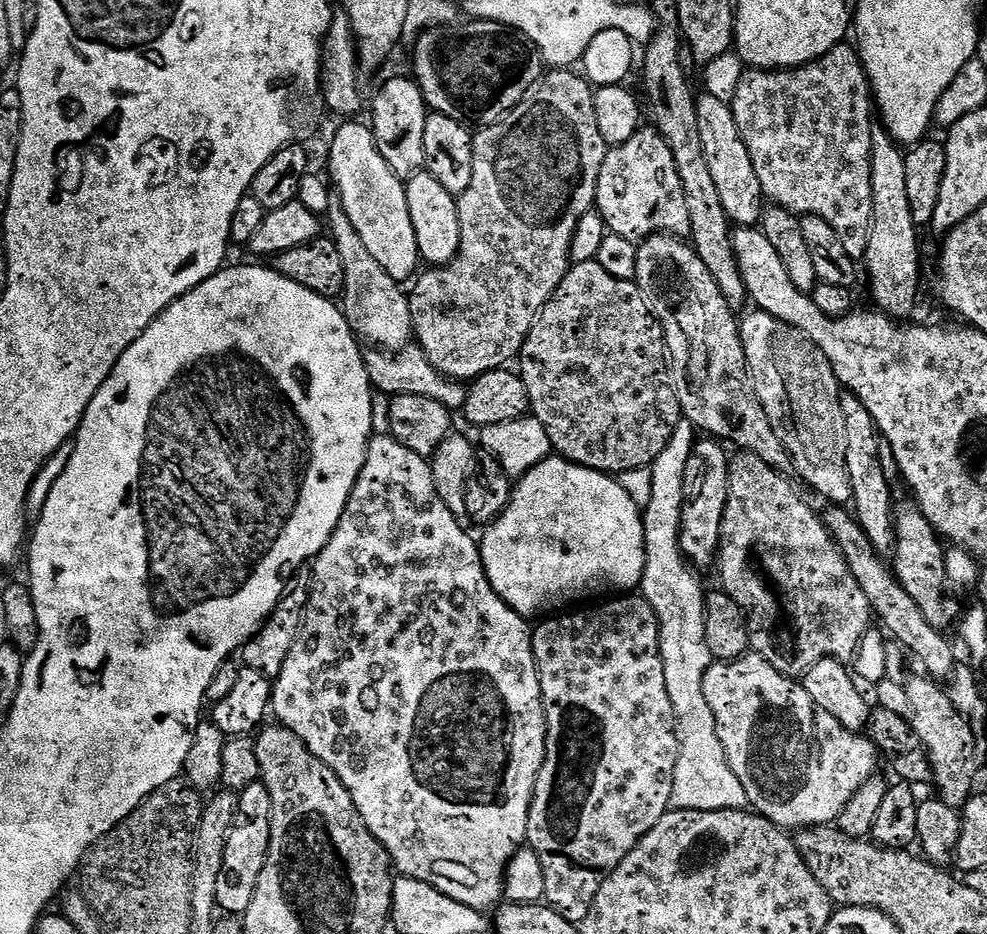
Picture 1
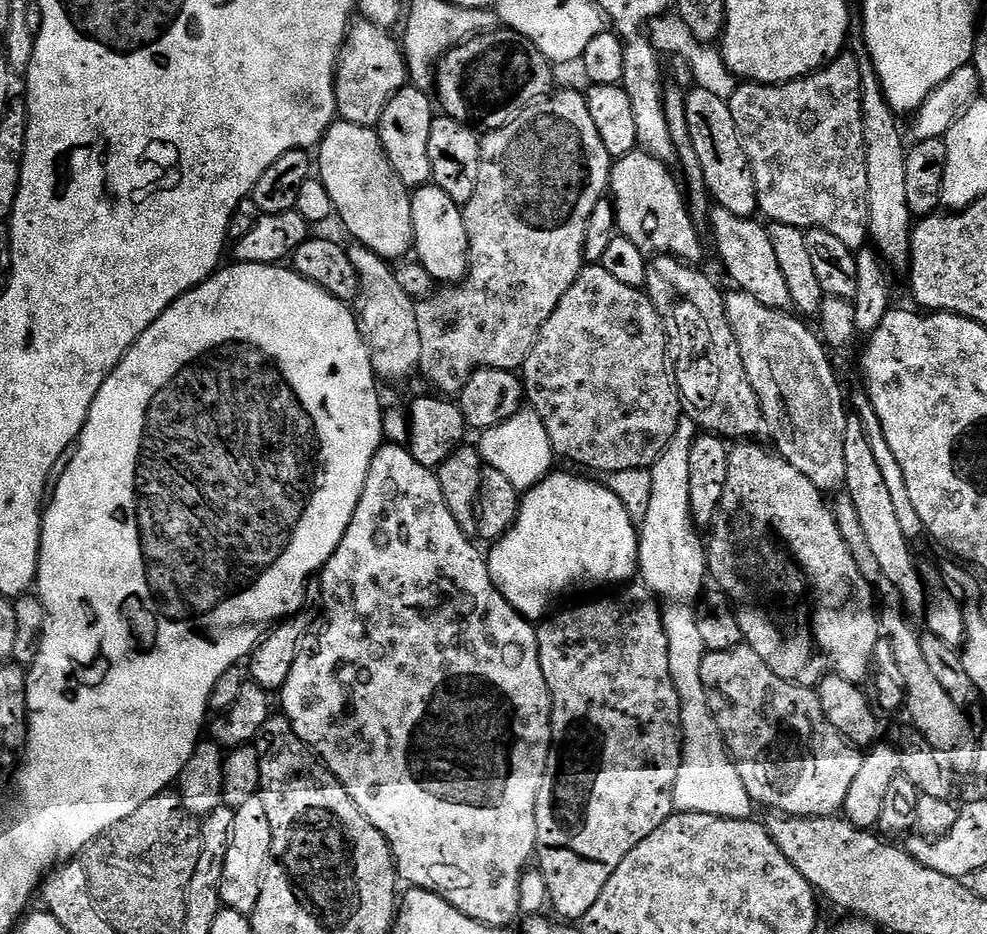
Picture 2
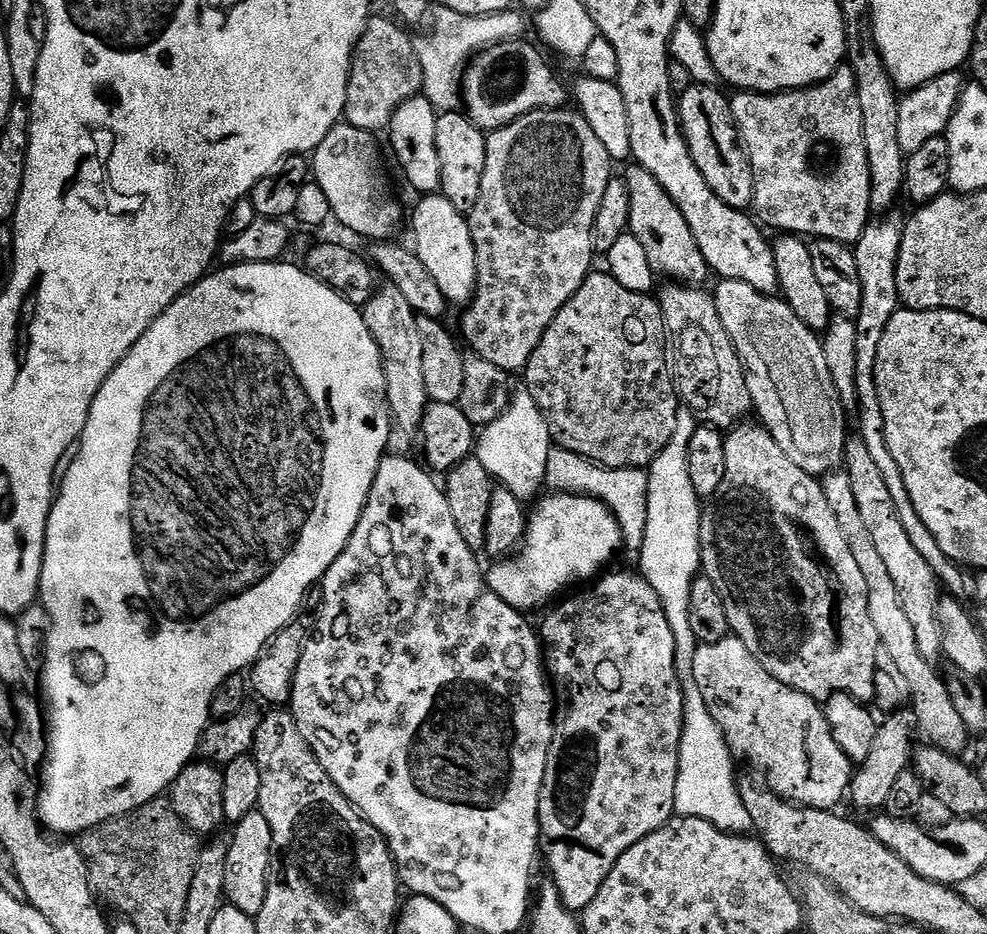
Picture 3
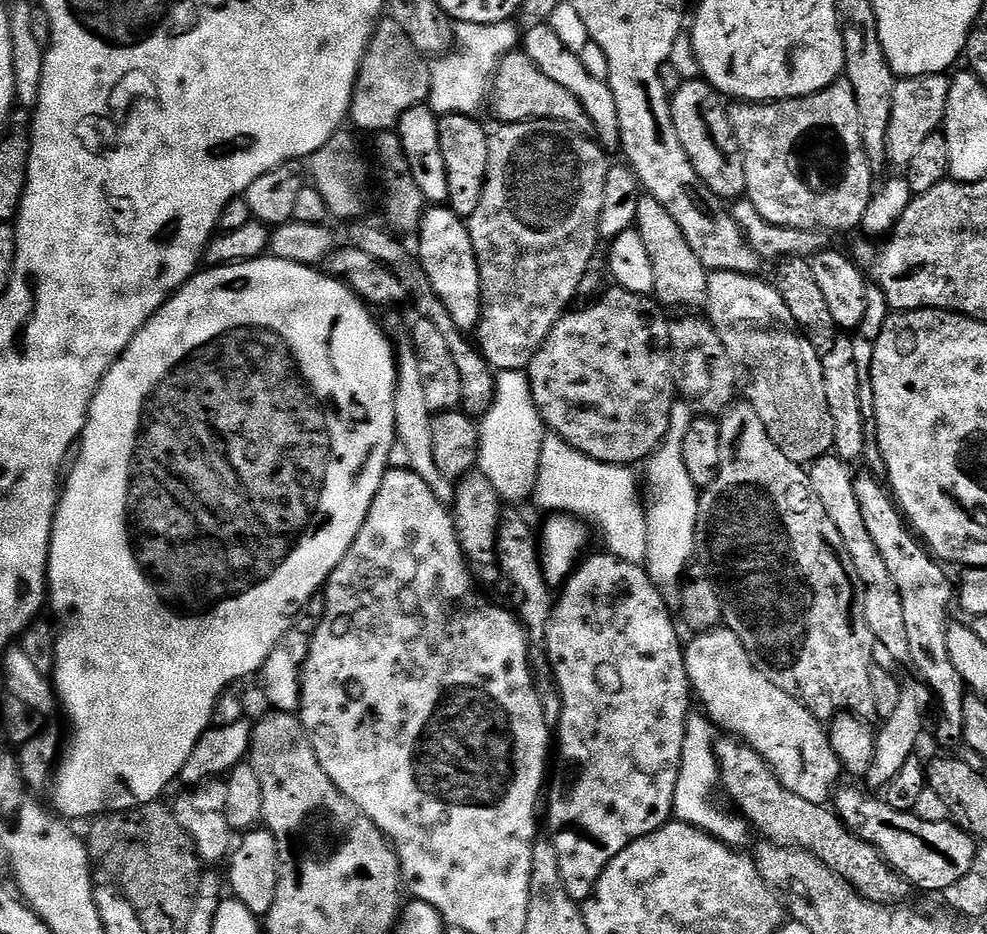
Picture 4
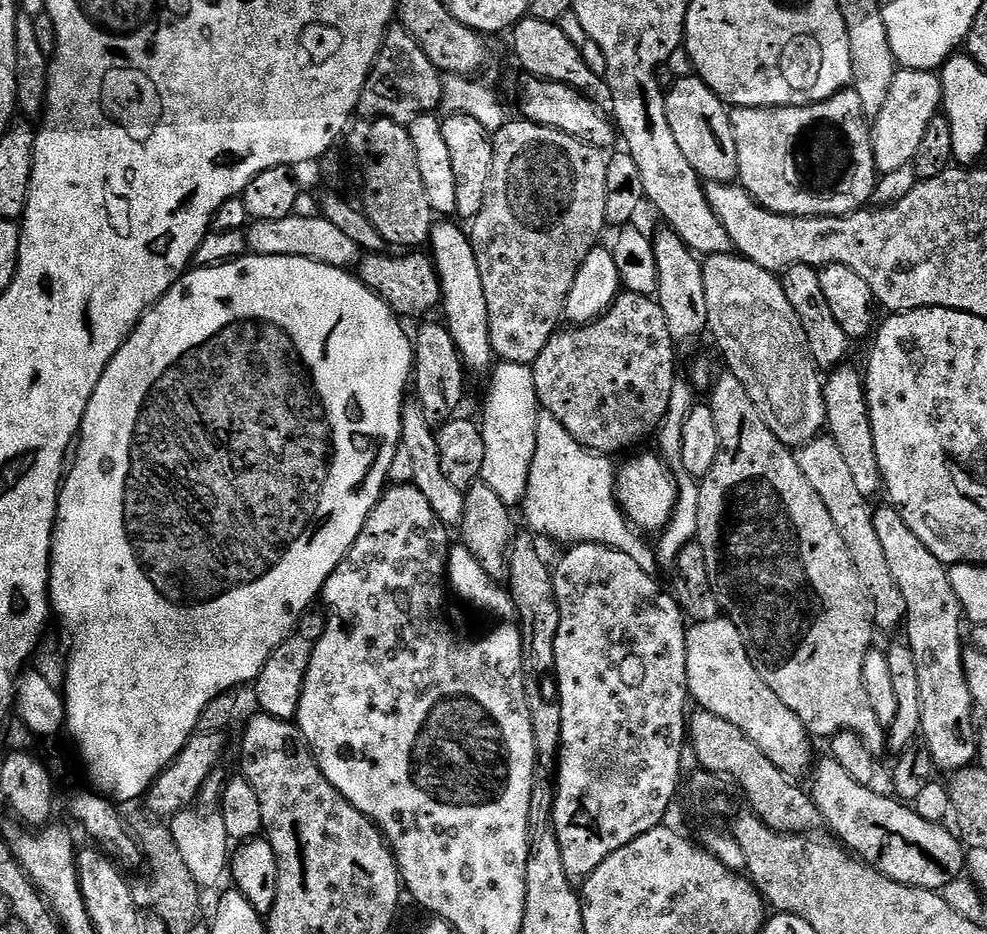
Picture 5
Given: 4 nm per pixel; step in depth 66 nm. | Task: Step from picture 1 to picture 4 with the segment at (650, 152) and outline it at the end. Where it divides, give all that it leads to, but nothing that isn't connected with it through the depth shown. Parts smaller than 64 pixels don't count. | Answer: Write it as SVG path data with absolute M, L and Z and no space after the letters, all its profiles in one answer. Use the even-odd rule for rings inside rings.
M641 195L634 227L640 233L646 251L650 254L650 262L654 265L655 299L668 310L671 308L703 309L708 302L710 273L702 266L702 262L698 262L698 254L690 250L690 242L686 242L686 234L682 234L678 222L674 222L674 218L666 214L666 206L662 206L662 202L658 202L652 196Z

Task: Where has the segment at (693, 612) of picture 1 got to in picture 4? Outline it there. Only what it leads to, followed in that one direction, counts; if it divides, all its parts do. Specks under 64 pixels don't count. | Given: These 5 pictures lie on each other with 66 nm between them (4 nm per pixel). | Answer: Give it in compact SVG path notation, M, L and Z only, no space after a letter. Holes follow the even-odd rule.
M677 402L670 410L670 430L666 430L666 438L660 449L649 456L648 484L652 487L652 504L647 505L648 533L646 534L646 554L648 562L646 571L656 587L665 597L677 595L678 589L685 579L684 571L697 555L696 523L698 522L699 500L701 489L694 486L690 474L686 470L686 458L682 458L682 445L686 438L686 430L690 430L694 419L693 405ZM692 714L688 718L686 738L682 742L682 762L678 774L678 786L674 790L672 811L679 823L689 824L695 828L701 828L704 832L709 832L715 840L720 840L728 848L747 849L748 832L750 833L748 821L744 819L743 815L737 814L735 811L732 813L727 812L724 808L719 808L715 798L712 797L716 788L718 792L718 785L720 784L720 768L716 764L718 736L707 715L699 715Z

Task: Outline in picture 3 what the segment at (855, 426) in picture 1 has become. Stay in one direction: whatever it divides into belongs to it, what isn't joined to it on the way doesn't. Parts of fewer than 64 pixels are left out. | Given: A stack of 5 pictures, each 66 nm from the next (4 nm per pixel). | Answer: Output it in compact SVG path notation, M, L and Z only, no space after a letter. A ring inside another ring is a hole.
M852 434L844 442L843 467L850 478L850 487L854 489L854 499L858 505L858 511L862 514L864 525L867 527L870 538L874 541L874 547L878 550L879 557L894 581L894 590L898 590L898 598L902 602L902 610L906 610L908 621L914 629L914 639L918 641L918 650L926 662L935 665L943 657L942 632L938 630L936 614L938 602L942 595L942 585L936 579L929 563L918 554L913 547L901 519L898 518L894 501L890 498L889 489L885 485L881 473L877 469L866 443L858 434Z

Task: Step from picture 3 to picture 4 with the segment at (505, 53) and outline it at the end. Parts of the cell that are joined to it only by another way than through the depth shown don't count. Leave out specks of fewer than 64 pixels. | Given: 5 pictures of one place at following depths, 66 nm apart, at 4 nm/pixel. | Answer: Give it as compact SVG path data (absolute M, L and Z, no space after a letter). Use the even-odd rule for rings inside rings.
M515 50L506 54L496 67L490 89L490 112L497 116L500 124L517 124L523 120L557 120L568 124L576 132L592 132L592 123L582 110L582 102L570 94L570 90L558 86L534 66L534 62L524 51Z

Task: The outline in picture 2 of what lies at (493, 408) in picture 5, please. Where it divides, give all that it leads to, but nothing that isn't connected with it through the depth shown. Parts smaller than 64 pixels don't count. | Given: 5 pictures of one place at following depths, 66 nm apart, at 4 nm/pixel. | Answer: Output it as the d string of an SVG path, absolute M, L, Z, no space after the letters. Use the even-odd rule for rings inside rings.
M521 410L506 422L493 428L485 428L479 433L478 447L480 458L485 465L498 470L514 485L514 490L521 494L530 491L538 482L542 482L548 473L553 471L554 453L550 434L546 434L546 426L542 426L542 418L531 410Z

